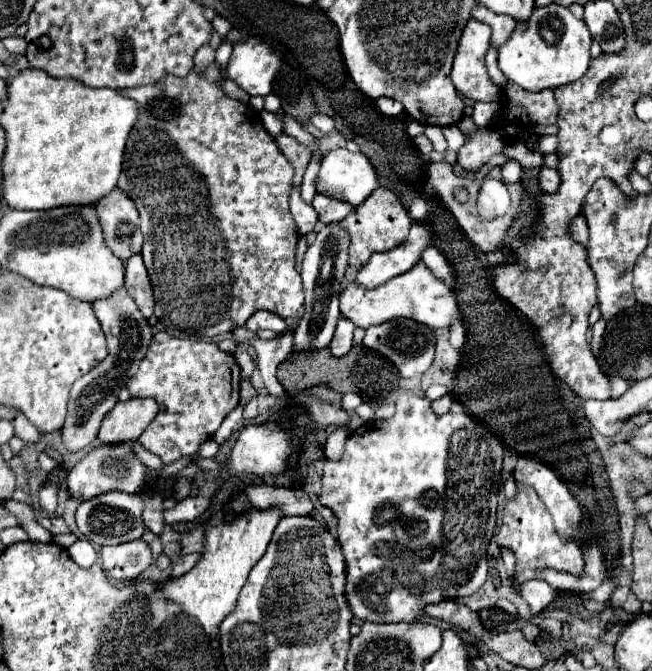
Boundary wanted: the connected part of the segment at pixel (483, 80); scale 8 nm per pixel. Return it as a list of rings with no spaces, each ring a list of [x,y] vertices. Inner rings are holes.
[[[469,19],[453,61],[451,81],[455,89],[473,101],[499,101],[501,91],[485,69],[485,51],[491,41],[491,27]]]

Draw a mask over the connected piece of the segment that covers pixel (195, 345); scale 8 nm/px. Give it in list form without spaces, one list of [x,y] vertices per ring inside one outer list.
[[[169,333],[153,335],[149,349],[139,365],[139,371],[127,381],[127,389],[131,397],[137,397],[137,399],[151,397],[159,405],[157,417],[149,423],[149,427],[141,433],[137,441],[151,453],[159,455],[163,463],[173,463],[181,457],[195,455],[199,445],[211,439],[213,433],[219,429],[223,417],[239,405],[239,383],[241,383],[241,371],[235,357],[231,353],[221,351],[215,343],[177,339]]]

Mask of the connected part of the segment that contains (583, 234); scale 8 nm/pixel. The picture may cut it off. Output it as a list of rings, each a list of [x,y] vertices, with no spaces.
[[[581,213],[575,215],[575,217],[569,221],[569,235],[571,235],[577,243],[581,243],[581,245],[587,243],[587,239],[589,239],[587,221],[585,221],[585,217],[583,217]]]

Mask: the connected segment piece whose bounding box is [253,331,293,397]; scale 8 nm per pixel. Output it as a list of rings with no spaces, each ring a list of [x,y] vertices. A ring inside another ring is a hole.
[[[287,331],[281,337],[275,339],[255,339],[253,347],[257,351],[257,367],[261,371],[261,377],[265,381],[265,387],[271,395],[279,397],[285,393],[283,385],[277,381],[277,367],[285,361],[285,357],[291,353],[293,345],[293,333]]]

